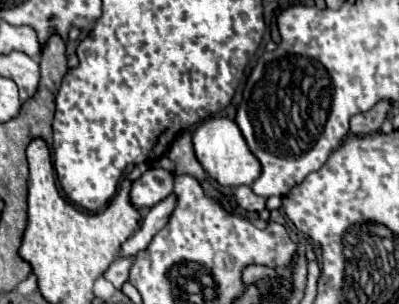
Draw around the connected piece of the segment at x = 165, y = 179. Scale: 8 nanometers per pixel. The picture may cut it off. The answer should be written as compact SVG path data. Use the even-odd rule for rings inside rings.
M148 169L140 179L132 183L130 201L136 209L154 207L162 199L166 199L174 189L174 175L164 169Z

